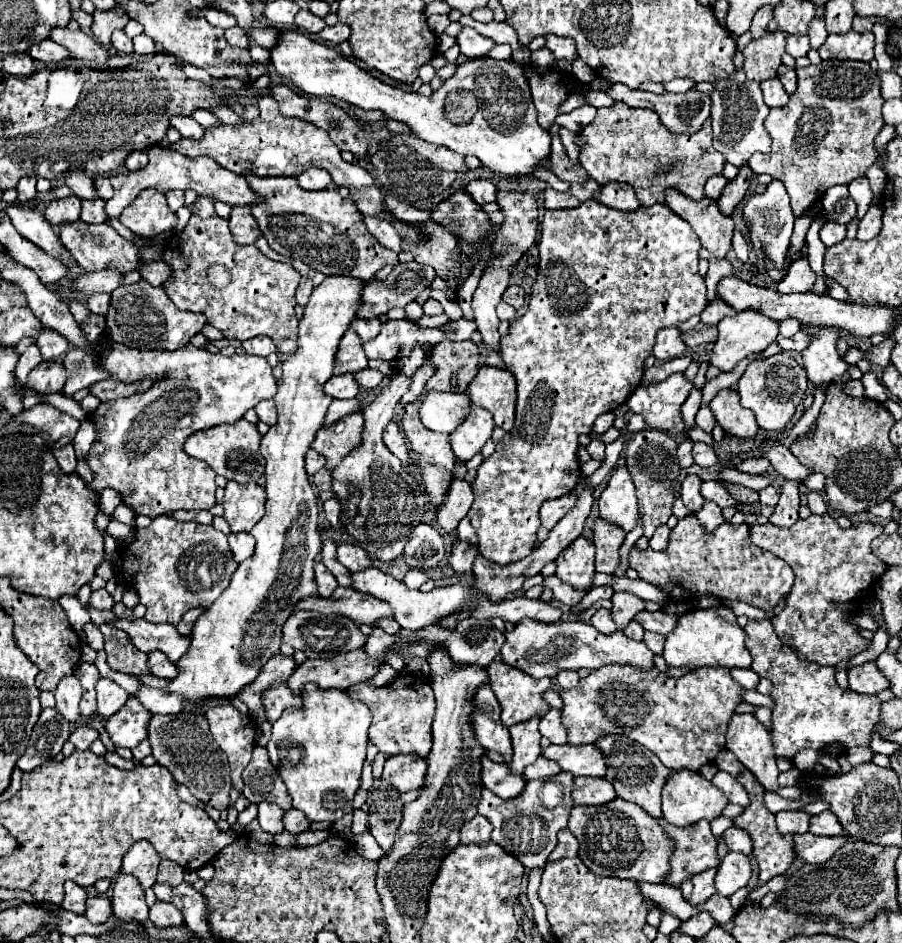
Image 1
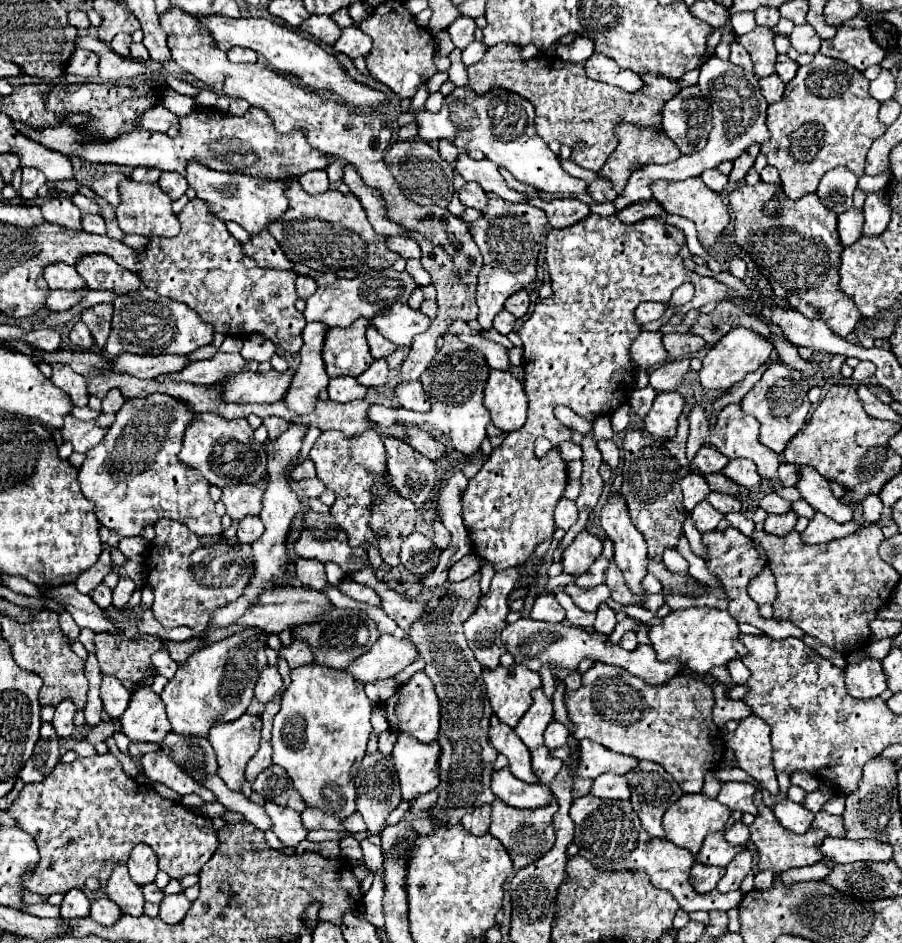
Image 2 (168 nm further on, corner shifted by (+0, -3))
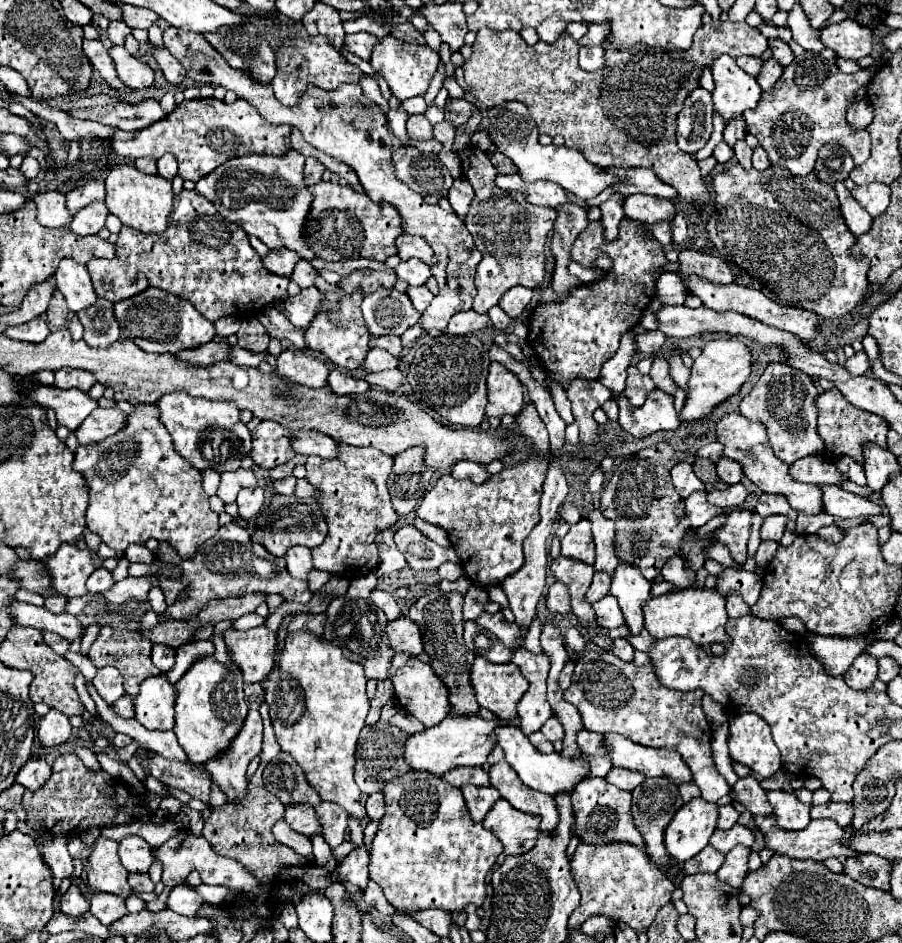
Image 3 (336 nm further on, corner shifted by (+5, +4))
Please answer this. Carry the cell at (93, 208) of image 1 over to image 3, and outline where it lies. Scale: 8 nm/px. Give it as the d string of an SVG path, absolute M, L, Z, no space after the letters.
M95 201L73 217L73 221L69 223L69 229L75 235L97 235L105 227L107 215L109 215L107 205L103 201Z

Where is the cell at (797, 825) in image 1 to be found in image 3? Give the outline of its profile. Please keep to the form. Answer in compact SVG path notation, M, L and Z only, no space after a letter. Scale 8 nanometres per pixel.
M769 791L769 803L773 805L773 815L777 817L777 825L785 831L801 831L809 825L809 805L801 803L795 795L785 791Z

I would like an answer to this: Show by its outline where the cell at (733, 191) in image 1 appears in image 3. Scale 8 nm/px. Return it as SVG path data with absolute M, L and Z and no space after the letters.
M737 117L737 119L731 119L725 123L725 131L723 131L723 137L725 137L725 143L727 145L735 145L735 141L739 139L745 139L745 121L743 117Z

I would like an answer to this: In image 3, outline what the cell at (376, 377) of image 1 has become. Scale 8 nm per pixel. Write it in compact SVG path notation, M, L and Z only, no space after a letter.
M371 349L363 363L363 369L367 371L385 371L385 369L397 369L397 367L399 367L399 359L387 353L385 349Z

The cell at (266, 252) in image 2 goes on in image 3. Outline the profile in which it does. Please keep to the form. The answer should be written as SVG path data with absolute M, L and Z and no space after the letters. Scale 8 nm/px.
M281 249L281 253L269 253L265 259L263 259L263 265L271 271L271 273L277 273L281 277L289 277L293 273L293 267L295 263L299 261L299 257L287 249Z

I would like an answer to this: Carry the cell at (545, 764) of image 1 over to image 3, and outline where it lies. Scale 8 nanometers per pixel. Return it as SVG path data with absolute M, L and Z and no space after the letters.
M539 731L531 733L531 735L529 735L529 741L531 741L541 753L553 753L553 743L549 743L549 741L545 739L545 735L541 735Z

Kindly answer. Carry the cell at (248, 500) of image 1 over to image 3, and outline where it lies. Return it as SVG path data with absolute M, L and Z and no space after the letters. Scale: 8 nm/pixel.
M247 469L229 471L229 473L223 473L221 475L221 483L219 483L219 489L217 489L217 497L223 503L233 503L235 497L237 497L237 493L243 487L253 487L253 485L257 485L257 479L255 479L253 471L247 471Z

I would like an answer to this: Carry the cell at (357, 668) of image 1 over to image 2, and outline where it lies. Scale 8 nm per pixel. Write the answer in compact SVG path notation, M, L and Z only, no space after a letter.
M380 636L378 642L360 658L356 658L344 672L360 684L370 684L378 680L392 678L408 664L418 658L418 652L412 642L396 640L394 636Z

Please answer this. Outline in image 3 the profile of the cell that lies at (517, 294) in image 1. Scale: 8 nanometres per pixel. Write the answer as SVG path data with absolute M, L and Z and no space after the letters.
M513 287L513 289L509 289L509 291L501 297L499 307L501 307L509 317L517 319L517 317L521 317L523 311L527 309L531 297L533 297L533 291L531 291L531 289Z

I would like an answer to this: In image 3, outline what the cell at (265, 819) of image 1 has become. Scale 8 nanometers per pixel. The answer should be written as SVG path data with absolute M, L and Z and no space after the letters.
M289 805L285 811L285 821L293 831L303 833L309 839L315 835L323 835L323 827L311 805Z

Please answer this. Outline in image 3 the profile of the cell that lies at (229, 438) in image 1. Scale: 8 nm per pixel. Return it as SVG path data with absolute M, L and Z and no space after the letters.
M183 391L165 393L159 401L159 419L173 437L175 449L199 471L213 469L217 473L235 471L241 459L249 455L251 433L239 419L239 409L229 403L209 401L203 397L193 397Z

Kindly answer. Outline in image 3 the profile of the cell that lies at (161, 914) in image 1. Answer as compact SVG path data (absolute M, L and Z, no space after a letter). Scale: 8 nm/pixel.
M179 885L179 887L175 887L175 889L171 891L169 901L167 901L167 909L175 911L175 913L179 913L179 915L193 917L193 915L201 909L203 903L205 903L203 897L201 897L195 889L191 889L191 887L187 887L187 885Z

